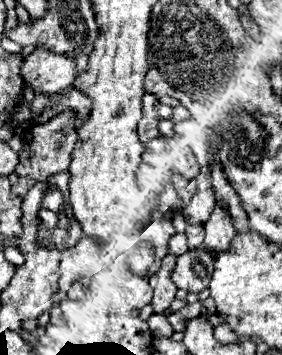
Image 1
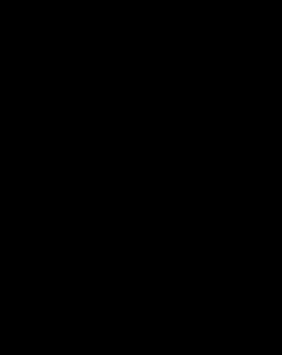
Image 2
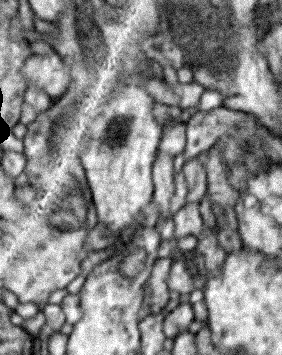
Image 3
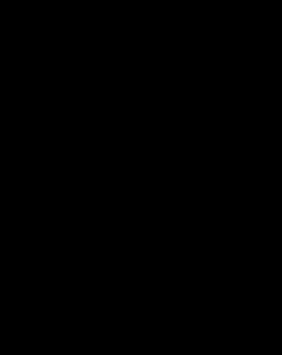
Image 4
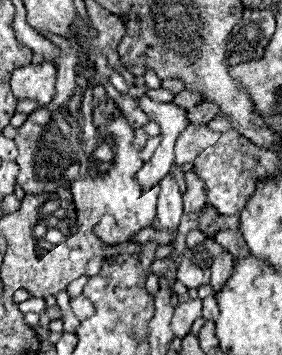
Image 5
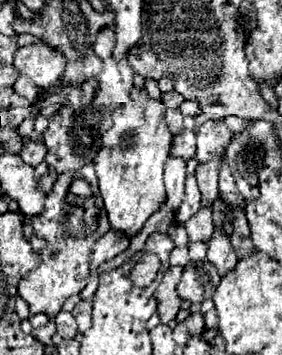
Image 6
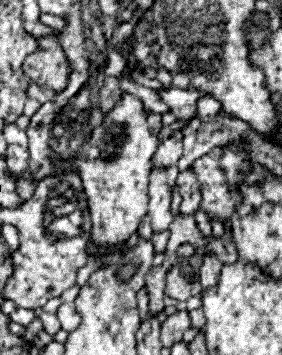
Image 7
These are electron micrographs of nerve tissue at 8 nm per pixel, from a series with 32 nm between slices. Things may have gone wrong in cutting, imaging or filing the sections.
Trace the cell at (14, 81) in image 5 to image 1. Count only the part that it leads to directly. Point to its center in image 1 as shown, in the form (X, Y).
(48, 73)

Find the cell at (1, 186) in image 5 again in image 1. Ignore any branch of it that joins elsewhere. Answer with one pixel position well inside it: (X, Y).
(4, 161)

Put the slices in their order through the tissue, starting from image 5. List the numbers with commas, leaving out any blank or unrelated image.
5, 7, 3, 6, 1

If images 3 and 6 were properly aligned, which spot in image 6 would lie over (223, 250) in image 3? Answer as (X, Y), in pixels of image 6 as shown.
(235, 258)

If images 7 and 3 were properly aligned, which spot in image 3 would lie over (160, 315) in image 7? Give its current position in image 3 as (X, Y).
(164, 307)

